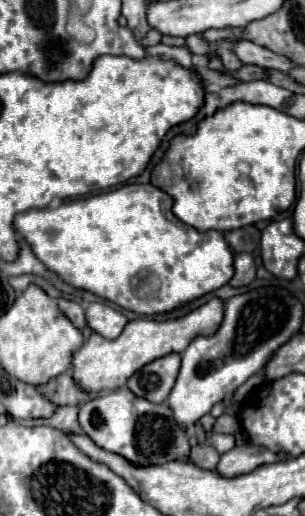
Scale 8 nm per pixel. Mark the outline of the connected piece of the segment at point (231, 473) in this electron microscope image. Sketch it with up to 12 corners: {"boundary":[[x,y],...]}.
{"boundary":[[256,444],[234,446],[216,472],[236,478],[278,460]]}

